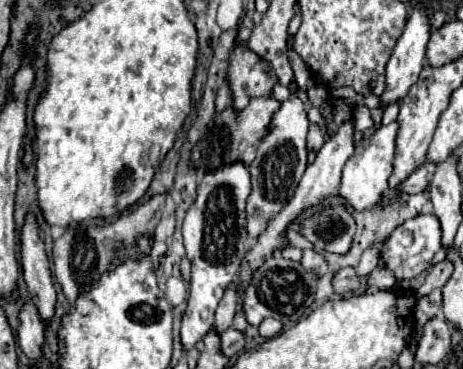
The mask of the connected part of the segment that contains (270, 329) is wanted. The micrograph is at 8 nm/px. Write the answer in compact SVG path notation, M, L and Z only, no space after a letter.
M265 319L261 325L259 325L259 333L263 339L271 339L273 335L277 335L281 331L281 323L277 319Z

